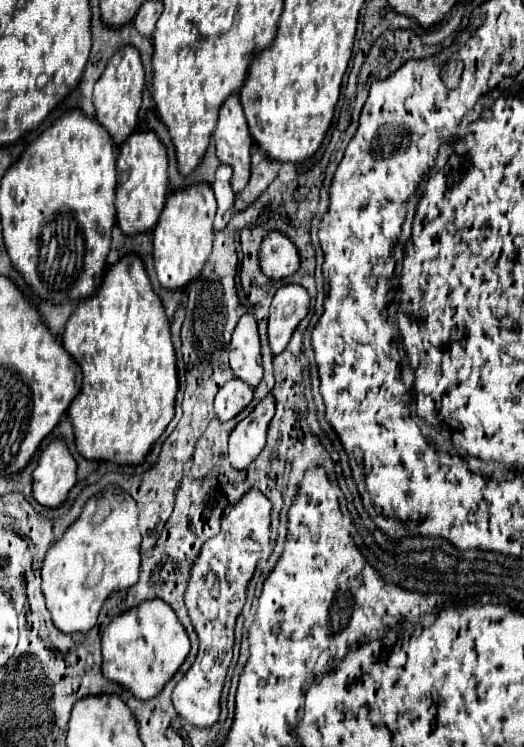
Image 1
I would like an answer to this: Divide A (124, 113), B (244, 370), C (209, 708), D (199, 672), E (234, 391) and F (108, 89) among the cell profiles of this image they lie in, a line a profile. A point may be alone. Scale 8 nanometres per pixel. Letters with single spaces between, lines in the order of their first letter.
A F
B
C D
E

